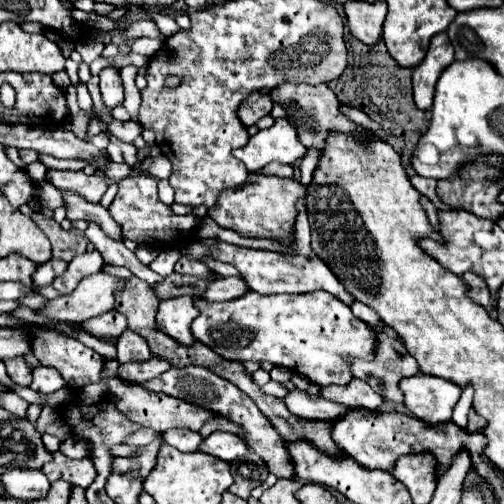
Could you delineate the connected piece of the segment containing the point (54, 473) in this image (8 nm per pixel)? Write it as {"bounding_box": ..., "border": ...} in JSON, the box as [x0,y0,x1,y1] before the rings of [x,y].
{"bounding_box":[43,452,97,488],"border":[[[55,452],[55,460],[51,460],[51,464],[47,464],[47,468],[43,468],[43,474],[51,482],[67,480],[73,486],[81,486],[81,488],[89,488],[97,476],[95,466],[89,458],[71,460],[61,452]]]}

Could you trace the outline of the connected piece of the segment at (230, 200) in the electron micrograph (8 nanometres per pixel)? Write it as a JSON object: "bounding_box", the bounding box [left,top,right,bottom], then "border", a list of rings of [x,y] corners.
{"bounding_box":[207,172,305,242],"border":[[[253,172],[247,176],[247,182],[243,186],[223,190],[207,214],[221,228],[231,228],[251,238],[275,238],[277,242],[283,242],[293,236],[297,216],[295,200],[301,196],[305,196],[305,188],[297,180]]]}

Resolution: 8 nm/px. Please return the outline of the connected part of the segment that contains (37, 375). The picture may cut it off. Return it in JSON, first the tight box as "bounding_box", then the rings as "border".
{"bounding_box":[31,366,63,394],"border":[[[39,366],[33,370],[33,384],[31,390],[39,392],[39,394],[51,394],[59,388],[63,388],[63,378],[59,376],[59,372],[55,372],[53,368],[47,366]]]}

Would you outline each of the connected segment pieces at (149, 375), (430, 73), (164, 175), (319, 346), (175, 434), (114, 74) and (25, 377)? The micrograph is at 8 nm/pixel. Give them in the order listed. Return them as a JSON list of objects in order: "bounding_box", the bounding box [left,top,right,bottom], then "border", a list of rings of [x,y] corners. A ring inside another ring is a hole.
[{"bounding_box":[119,356,171,384],"border":[[[153,356],[151,360],[147,362],[133,362],[133,364],[119,364],[119,374],[123,380],[127,382],[133,382],[133,384],[143,384],[147,380],[153,380],[155,376],[167,372],[171,368],[171,364],[167,364],[165,360]]]},{"bounding_box":[413,32,453,110],"border":[[[439,32],[431,38],[427,56],[419,66],[413,68],[413,98],[417,108],[429,110],[433,104],[435,84],[441,72],[453,62],[453,48],[445,32]]]},{"bounding_box":[148,154,171,179],"border":[[[159,154],[158,156],[152,158],[152,164],[148,169],[148,173],[150,175],[160,179],[168,179],[171,172],[171,162],[169,162],[163,154]]]},{"bounding_box":[191,290,377,386],"border":[[[249,290],[241,298],[235,298],[229,302],[207,302],[207,300],[195,298],[195,306],[199,308],[201,314],[193,320],[191,332],[199,342],[219,352],[219,356],[227,360],[241,360],[241,362],[269,360],[275,366],[283,366],[295,374],[303,374],[305,378],[309,378],[313,384],[319,384],[319,386],[349,384],[353,380],[351,360],[371,358],[377,348],[375,330],[369,324],[355,318],[349,306],[345,306],[341,300],[337,300],[335,296],[323,290],[309,292],[309,294],[273,294],[273,296],[261,296]]]},{"bounding_box":[163,428,203,452],"border":[[[171,428],[171,430],[163,432],[163,440],[165,440],[165,444],[169,444],[181,452],[195,452],[199,448],[199,444],[203,442],[199,432],[191,432],[187,428]]]},{"bounding_box":[99,66,123,108],"border":[[[109,66],[109,68],[103,68],[99,72],[101,76],[101,94],[103,94],[103,104],[107,108],[115,108],[117,104],[123,102],[123,82],[121,82],[121,76],[119,76],[119,70]]]},{"bounding_box":[5,358,31,386],"border":[[[25,358],[5,360],[5,366],[7,366],[7,374],[13,380],[13,384],[17,384],[17,386],[29,386],[31,384],[31,370],[29,370]]]}]

